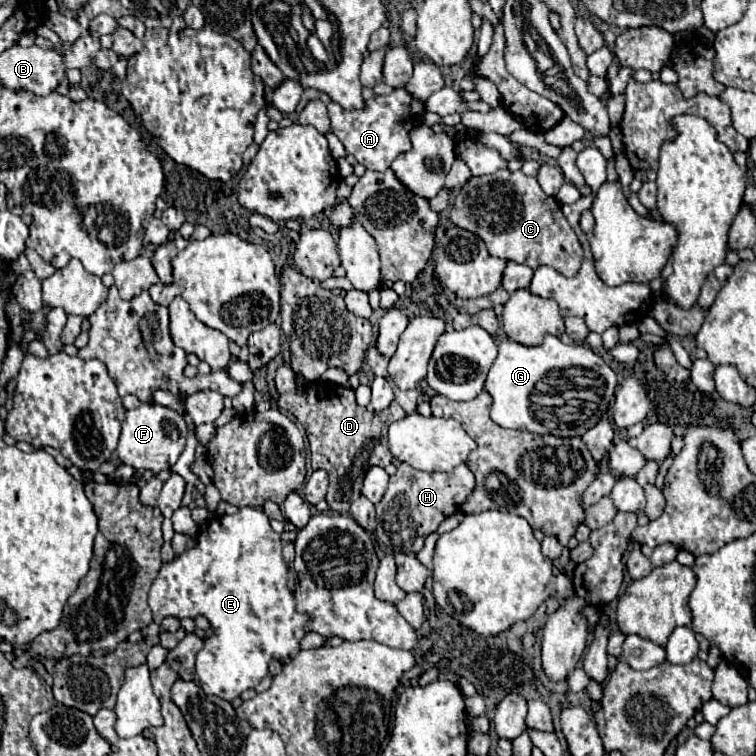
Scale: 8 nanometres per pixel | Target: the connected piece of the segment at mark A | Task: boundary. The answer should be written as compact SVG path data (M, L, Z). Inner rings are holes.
M398 88L390 96L376 96L374 100L368 100L368 108L364 110L342 112L336 102L330 102L328 116L332 122L332 132L340 138L348 154L354 154L356 160L368 170L388 170L400 152L410 150L408 132L422 124L424 104L404 88Z

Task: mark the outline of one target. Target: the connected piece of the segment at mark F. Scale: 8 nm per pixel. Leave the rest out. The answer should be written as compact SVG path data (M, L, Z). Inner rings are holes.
M142 402L138 408L126 410L116 452L122 464L128 464L136 470L148 470L154 476L158 476L162 470L170 470L170 466L174 466L174 462L186 448L186 438L188 426L184 416L180 416L176 410L168 406L160 406L156 402ZM164 428L168 428L168 436Z

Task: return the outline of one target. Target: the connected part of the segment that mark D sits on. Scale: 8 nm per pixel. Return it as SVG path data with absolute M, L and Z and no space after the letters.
M288 364L280 366L276 372L276 388L280 392L278 406L290 412L306 430L312 454L312 468L324 468L330 474L330 486L326 502L334 512L348 512L350 504L360 496L364 474L370 466L386 468L392 462L392 454L380 454L372 450L372 414L356 404L354 390L318 382L310 394L296 392L294 372Z

